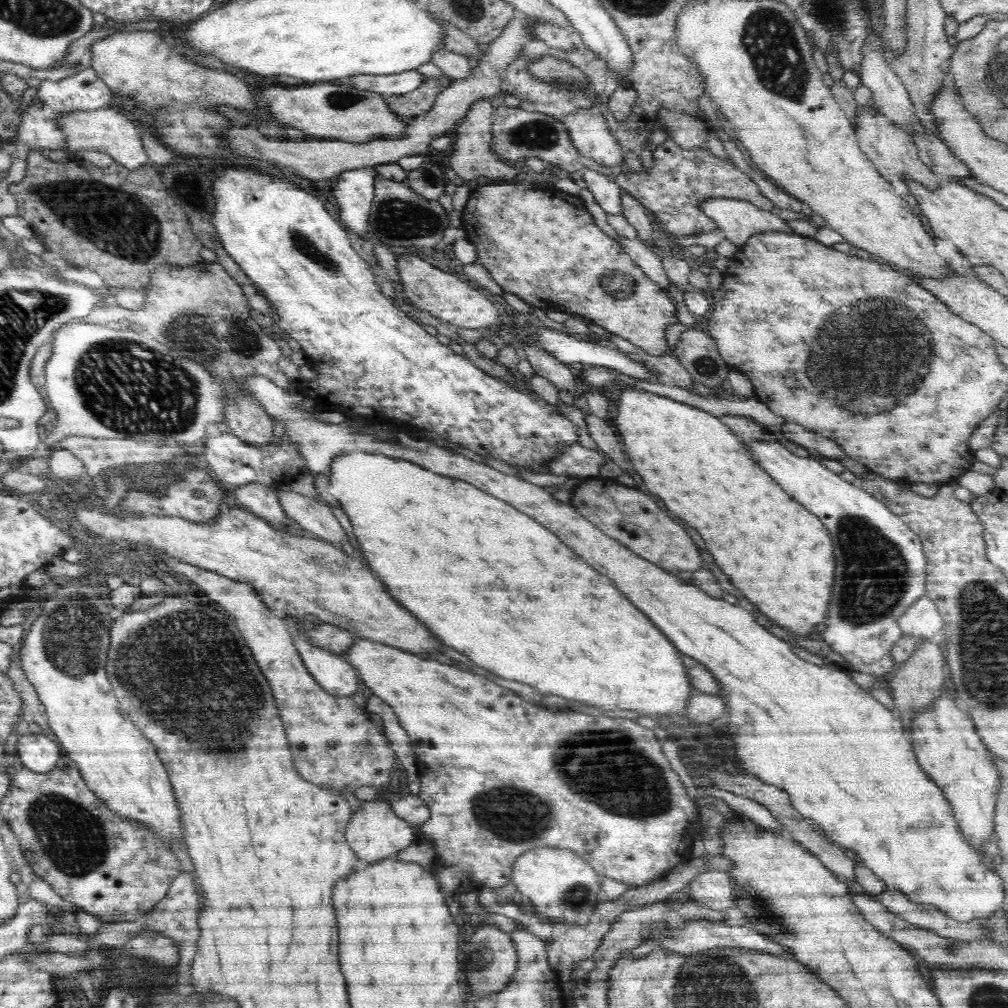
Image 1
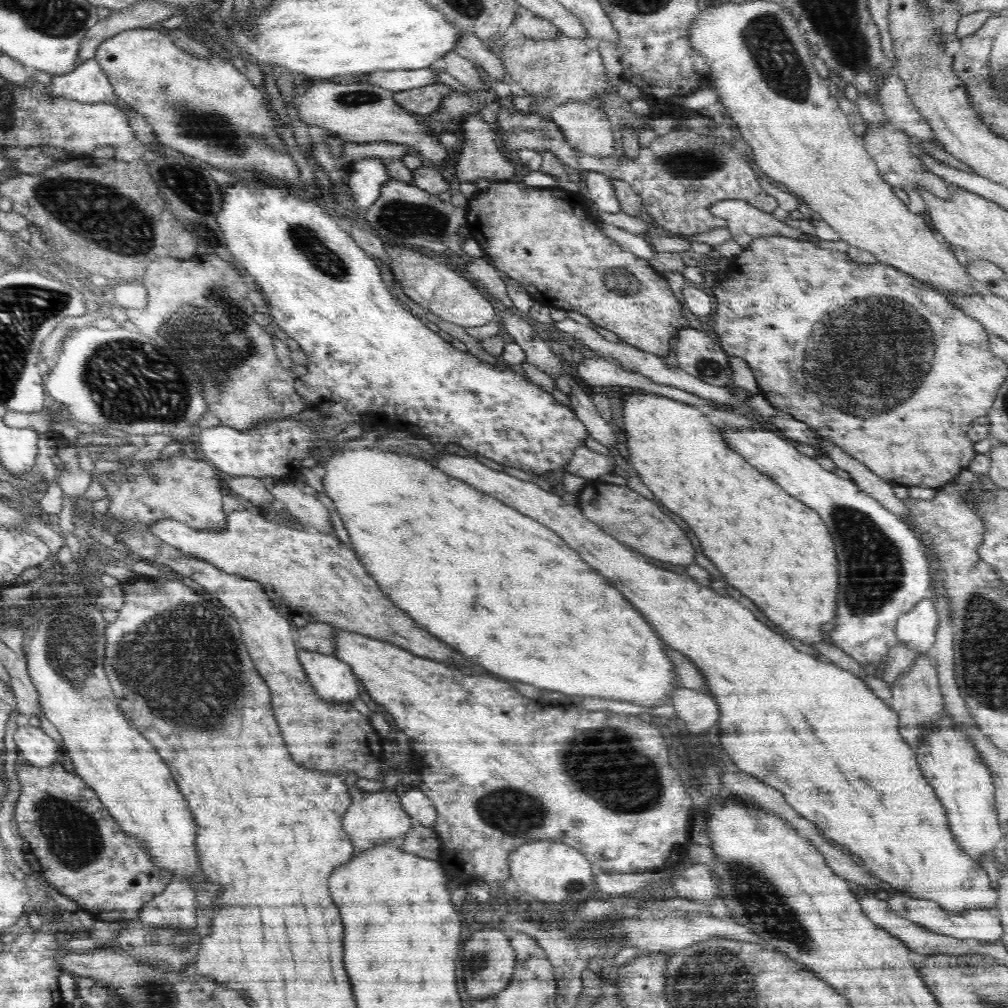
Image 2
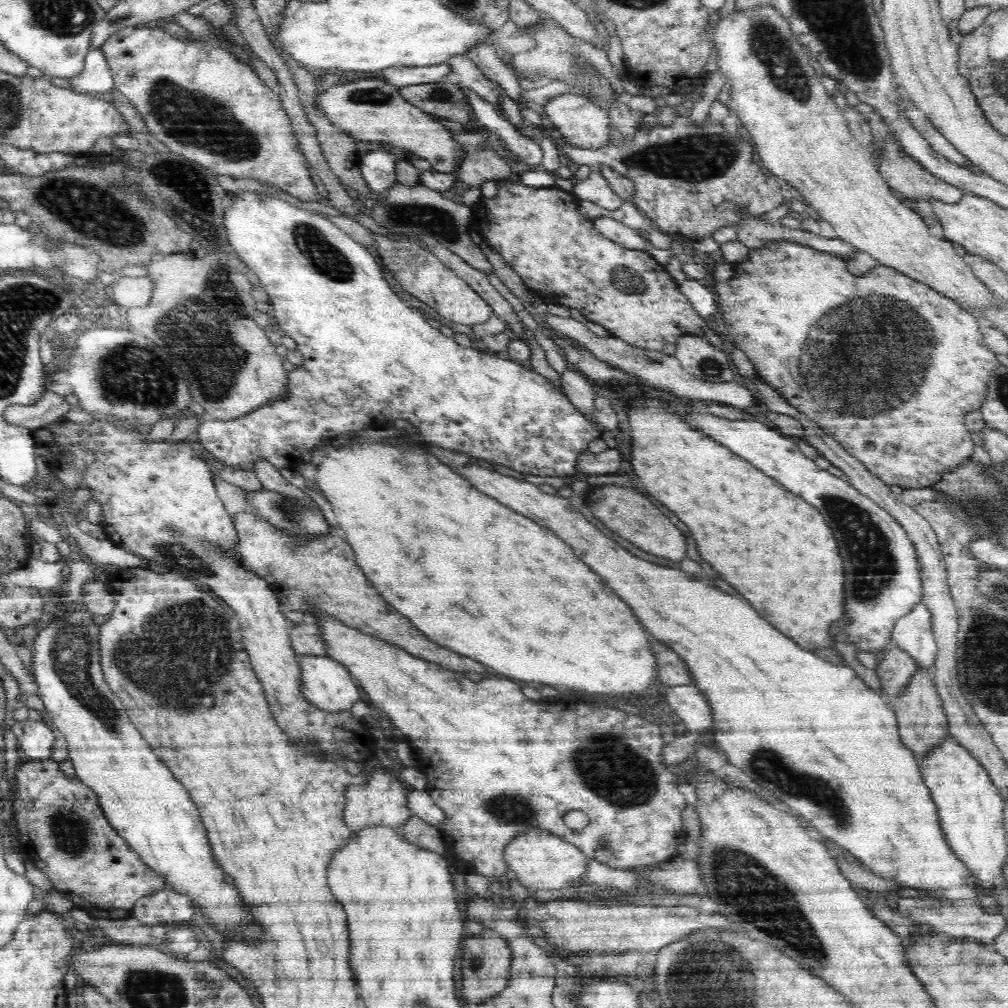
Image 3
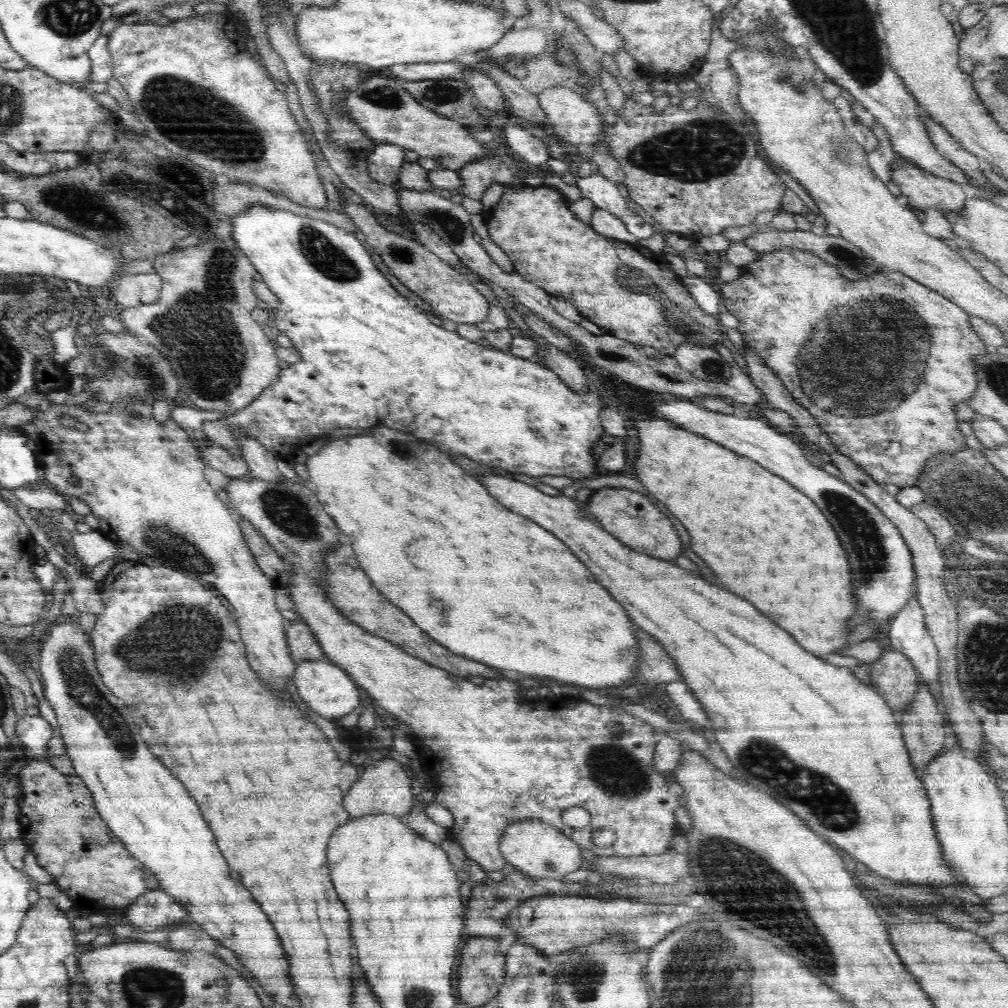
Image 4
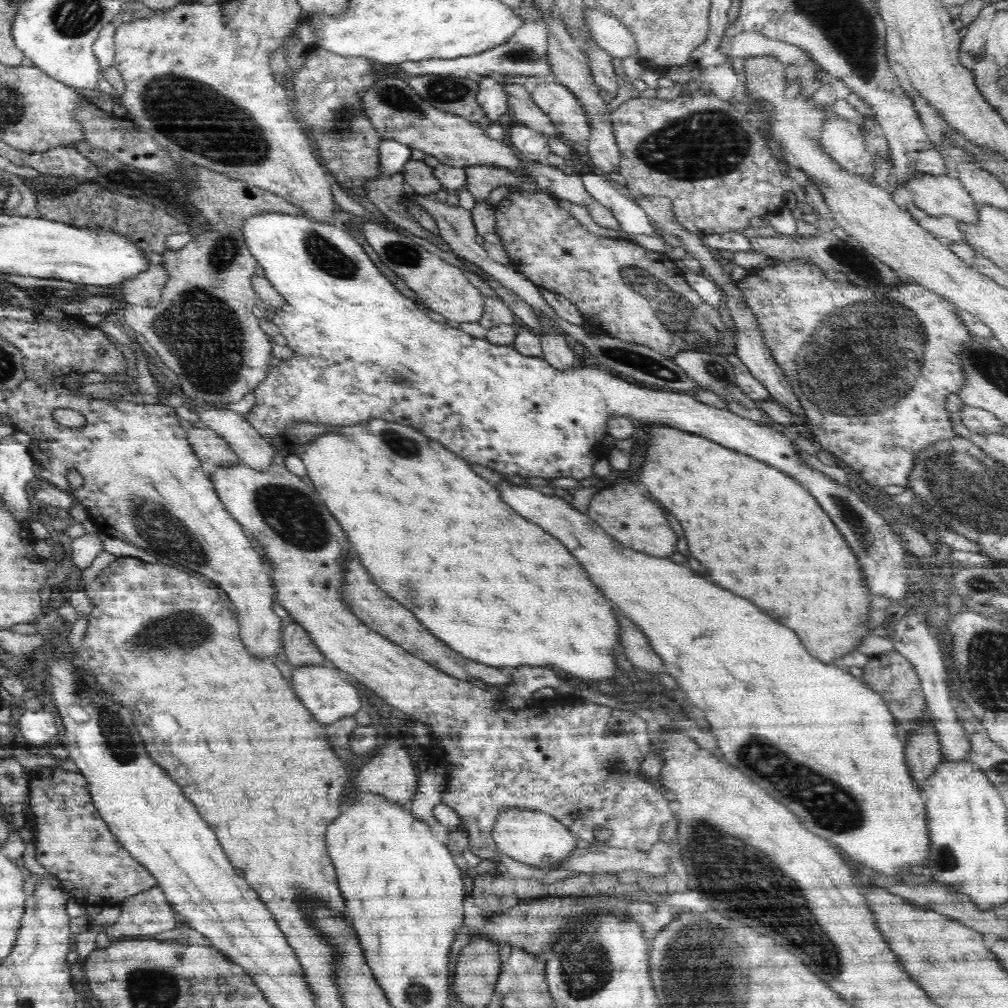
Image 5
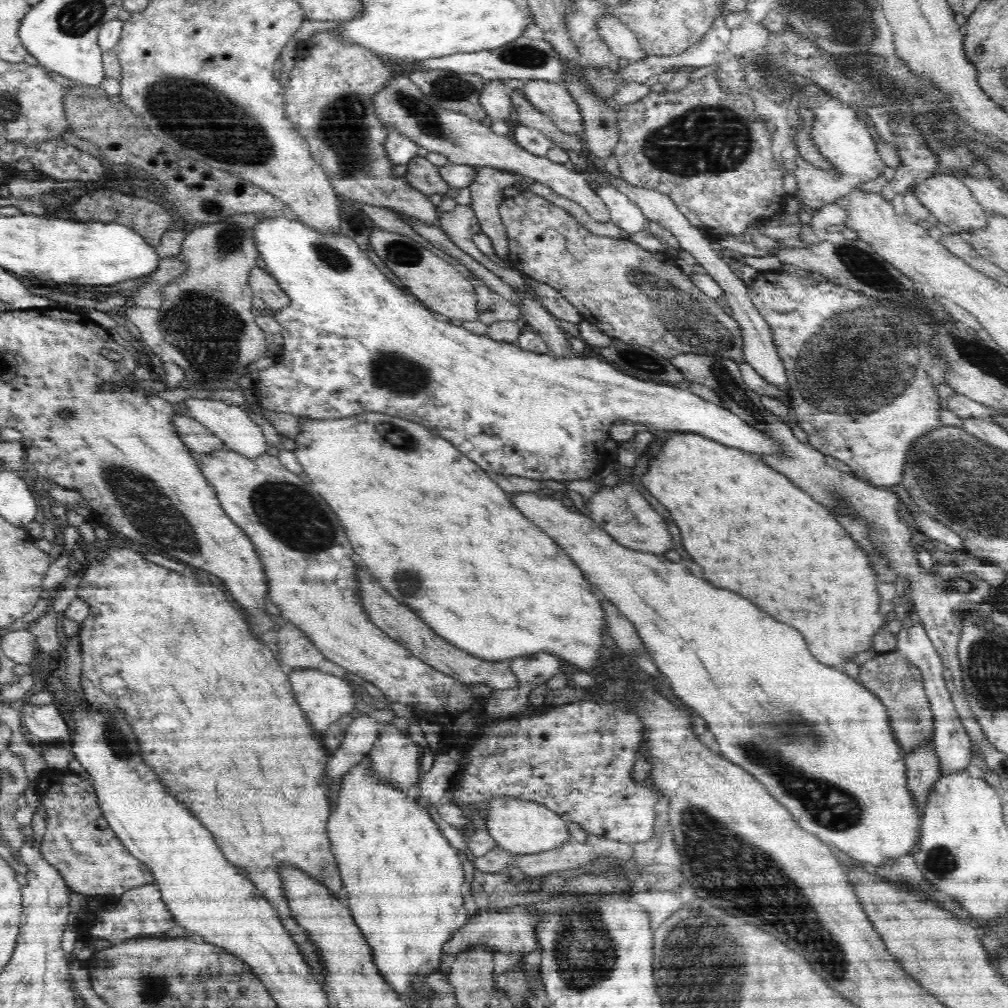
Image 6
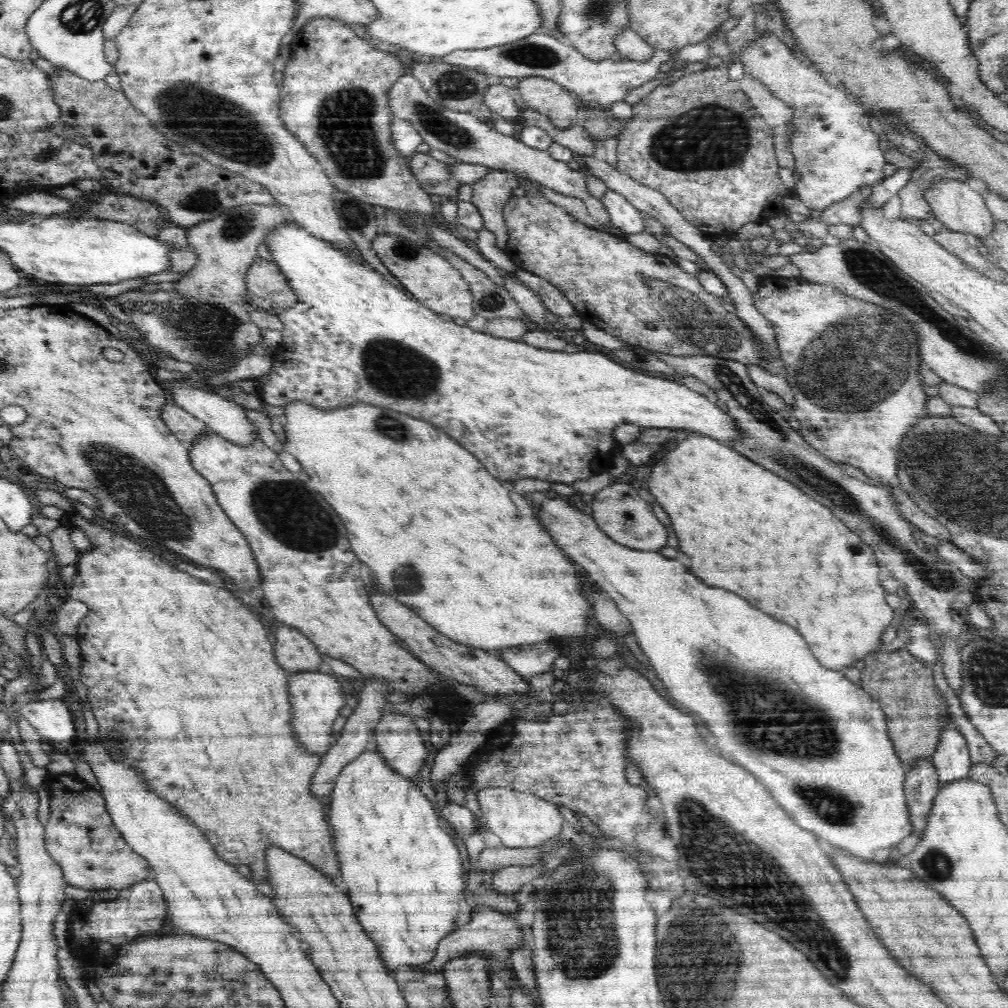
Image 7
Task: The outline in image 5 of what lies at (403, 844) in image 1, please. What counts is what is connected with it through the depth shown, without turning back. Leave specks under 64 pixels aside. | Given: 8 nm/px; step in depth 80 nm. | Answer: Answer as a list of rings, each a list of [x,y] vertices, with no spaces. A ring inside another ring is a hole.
[[[388,742],[378,756],[360,769],[353,786],[355,792],[382,794],[402,806],[413,800],[417,783],[416,770],[408,750],[400,742]]]

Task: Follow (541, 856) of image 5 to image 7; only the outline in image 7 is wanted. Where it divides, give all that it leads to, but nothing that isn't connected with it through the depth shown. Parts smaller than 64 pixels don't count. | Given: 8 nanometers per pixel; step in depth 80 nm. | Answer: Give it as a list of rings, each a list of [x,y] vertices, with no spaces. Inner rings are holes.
[[[502,786],[485,787],[476,792],[476,796],[486,828],[492,830],[506,848],[542,847],[546,840],[552,840],[554,836],[566,832],[566,822],[558,811],[558,806],[547,799]]]

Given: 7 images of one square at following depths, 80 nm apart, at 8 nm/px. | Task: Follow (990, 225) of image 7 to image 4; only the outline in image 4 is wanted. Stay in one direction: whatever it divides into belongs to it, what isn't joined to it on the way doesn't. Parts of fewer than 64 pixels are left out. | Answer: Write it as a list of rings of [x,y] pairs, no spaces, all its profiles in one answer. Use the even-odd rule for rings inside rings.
[[[892,160],[890,181],[906,195],[909,208],[926,212],[932,208],[941,213],[962,214],[967,212],[966,194],[958,182],[934,177],[912,164]]]

